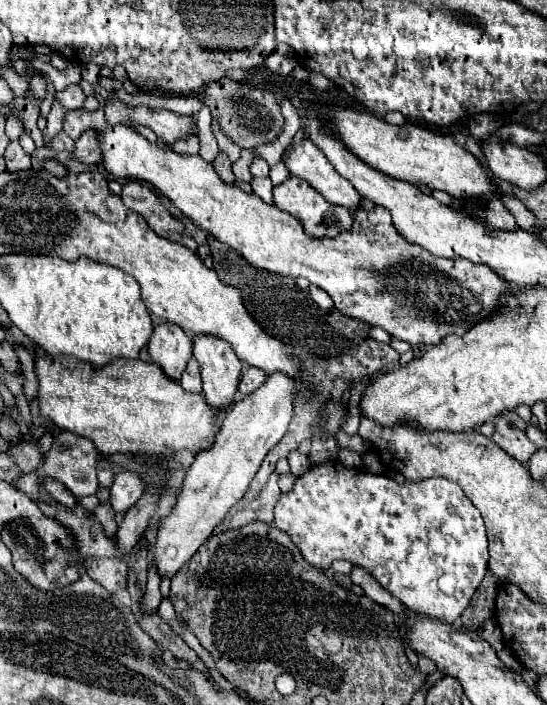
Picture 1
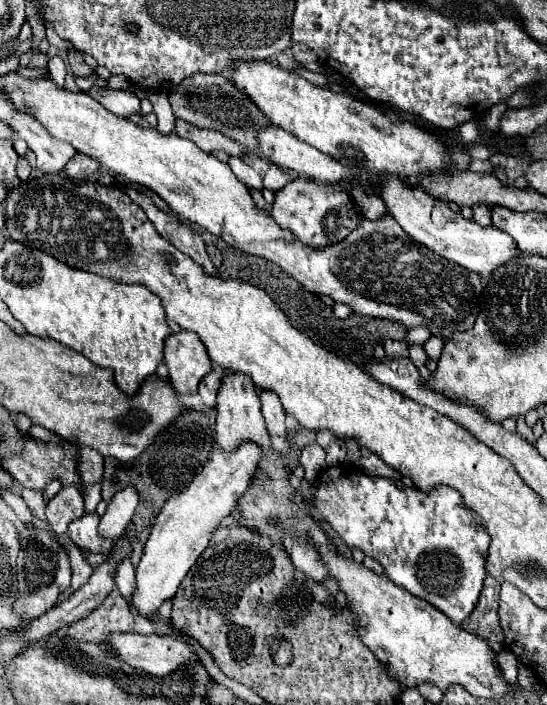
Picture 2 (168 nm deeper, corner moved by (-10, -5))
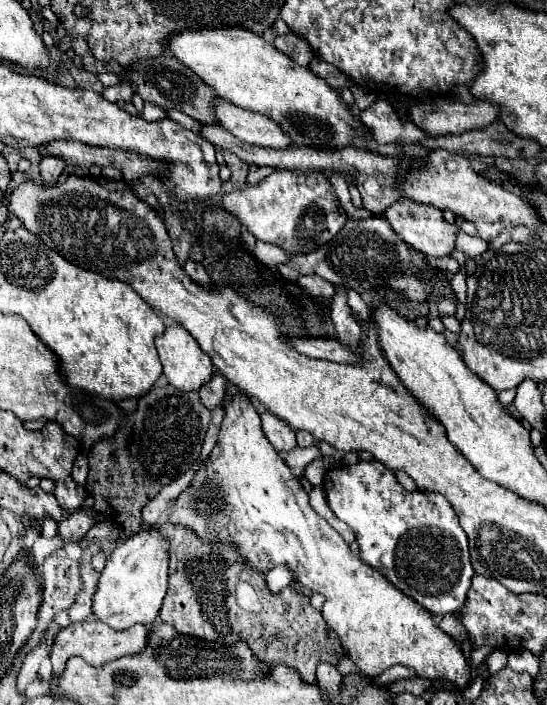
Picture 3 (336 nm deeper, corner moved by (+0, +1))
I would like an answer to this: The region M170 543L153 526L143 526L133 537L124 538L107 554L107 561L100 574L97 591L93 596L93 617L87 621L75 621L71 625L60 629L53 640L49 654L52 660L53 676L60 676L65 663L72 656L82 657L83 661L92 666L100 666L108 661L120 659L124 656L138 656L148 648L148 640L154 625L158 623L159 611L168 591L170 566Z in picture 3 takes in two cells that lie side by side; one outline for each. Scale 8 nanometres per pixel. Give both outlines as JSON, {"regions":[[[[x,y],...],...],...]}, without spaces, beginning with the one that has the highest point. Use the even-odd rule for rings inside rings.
{"regions":[[[[143,526],[133,537],[124,538],[107,554],[100,574],[97,591],[93,596],[93,617],[117,630],[133,625],[156,625],[159,611],[168,591],[170,543],[153,526]]],[[[96,618],[72,622],[71,625],[60,629],[53,640],[52,650],[49,654],[52,660],[53,676],[62,674],[66,661],[72,656],[82,657],[83,661],[92,666],[100,666],[124,656],[138,656],[148,648],[148,640],[153,628],[153,624],[137,624],[128,629],[117,630]]]]}

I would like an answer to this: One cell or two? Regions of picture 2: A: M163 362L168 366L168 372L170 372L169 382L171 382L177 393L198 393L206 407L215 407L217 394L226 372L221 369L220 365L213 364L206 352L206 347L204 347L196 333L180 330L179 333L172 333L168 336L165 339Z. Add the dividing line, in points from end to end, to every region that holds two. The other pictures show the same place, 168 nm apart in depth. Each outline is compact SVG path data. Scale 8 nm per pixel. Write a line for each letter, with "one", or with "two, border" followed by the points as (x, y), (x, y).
A: two, border (213, 364), (211, 369), (198, 383), (197, 392)

